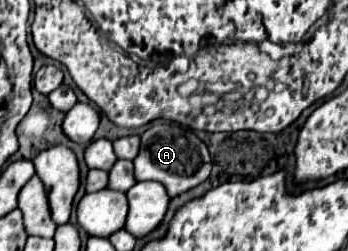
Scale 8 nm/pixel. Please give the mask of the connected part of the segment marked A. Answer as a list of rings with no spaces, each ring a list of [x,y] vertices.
[[[171,122],[153,124],[141,136],[141,150],[133,160],[133,164],[135,164],[135,178],[139,182],[143,180],[161,182],[167,188],[171,198],[205,182],[211,172],[211,158],[209,158],[207,146],[189,128],[183,128]]]

